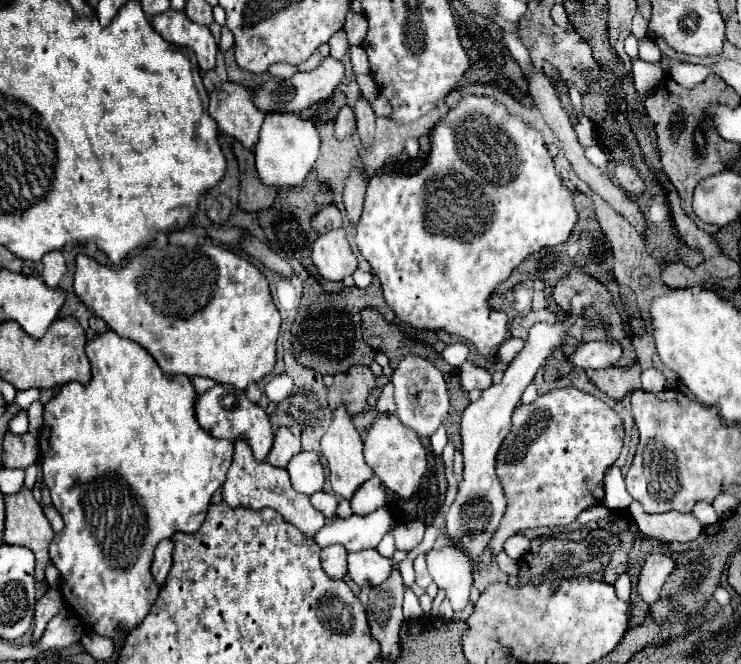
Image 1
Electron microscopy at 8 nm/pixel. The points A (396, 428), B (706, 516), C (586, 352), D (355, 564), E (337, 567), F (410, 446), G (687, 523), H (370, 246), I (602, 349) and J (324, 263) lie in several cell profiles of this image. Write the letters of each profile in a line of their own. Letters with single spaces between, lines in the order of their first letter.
A F
B
C I
D
E
G
H
J

